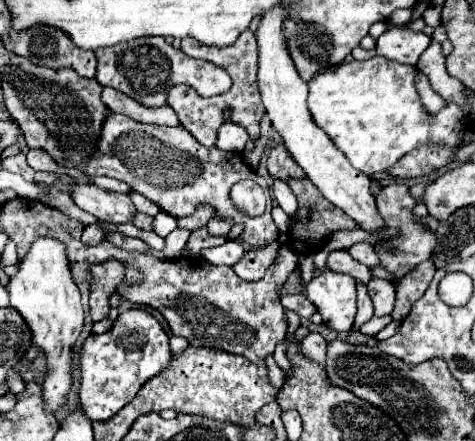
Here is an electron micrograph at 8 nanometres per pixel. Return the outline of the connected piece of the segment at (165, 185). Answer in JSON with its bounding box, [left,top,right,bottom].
[80,113,280,247]

